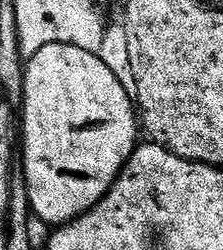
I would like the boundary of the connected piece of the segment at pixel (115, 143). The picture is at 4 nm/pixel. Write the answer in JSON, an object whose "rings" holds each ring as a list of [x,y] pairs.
{"rings":[[[54,44],[41,46],[41,50],[30,56],[25,64],[27,73],[21,105],[21,175],[27,180],[33,215],[52,226],[68,224],[101,202],[137,147],[137,108],[132,93],[101,57],[77,46]]]}

